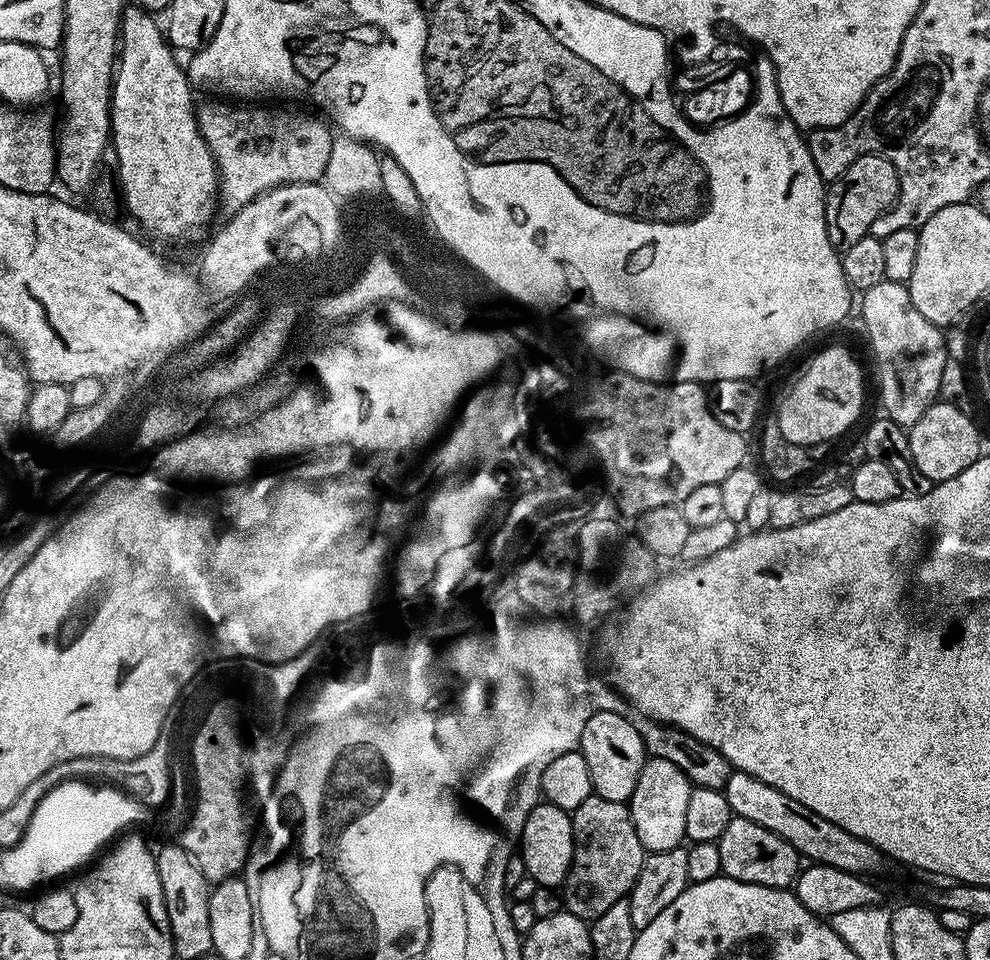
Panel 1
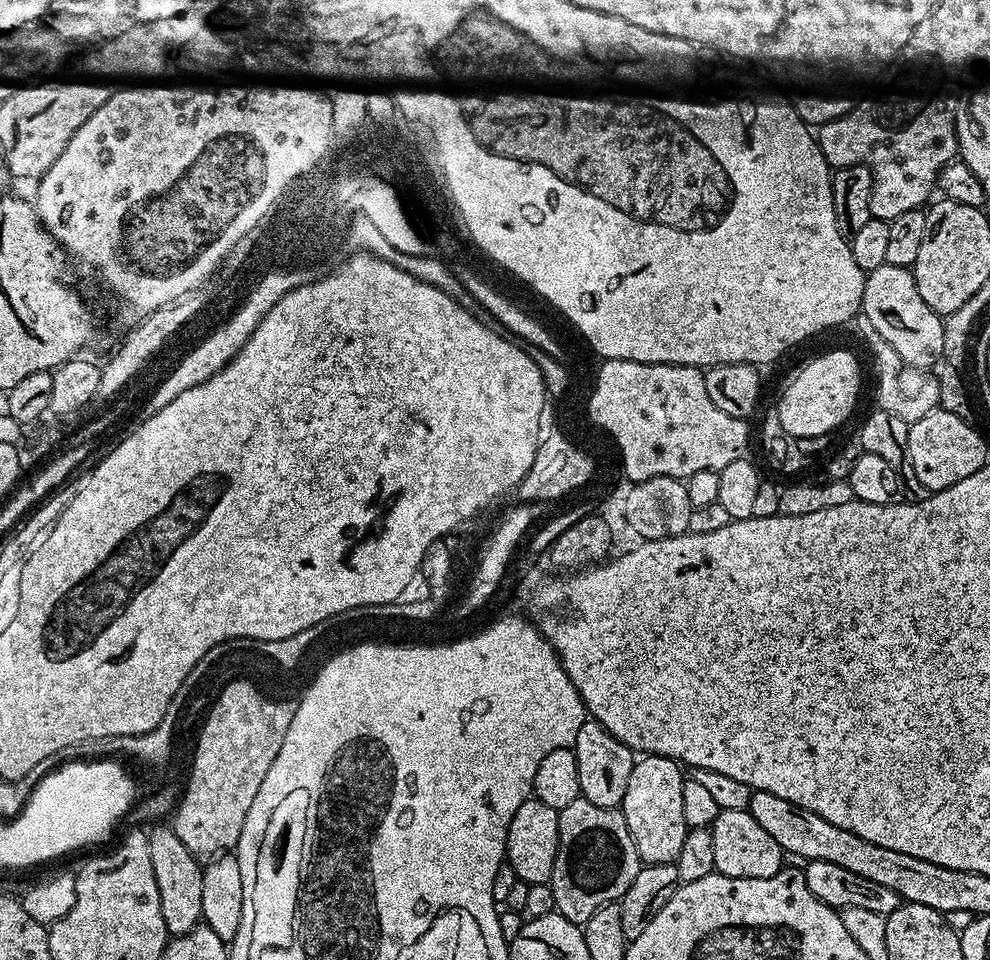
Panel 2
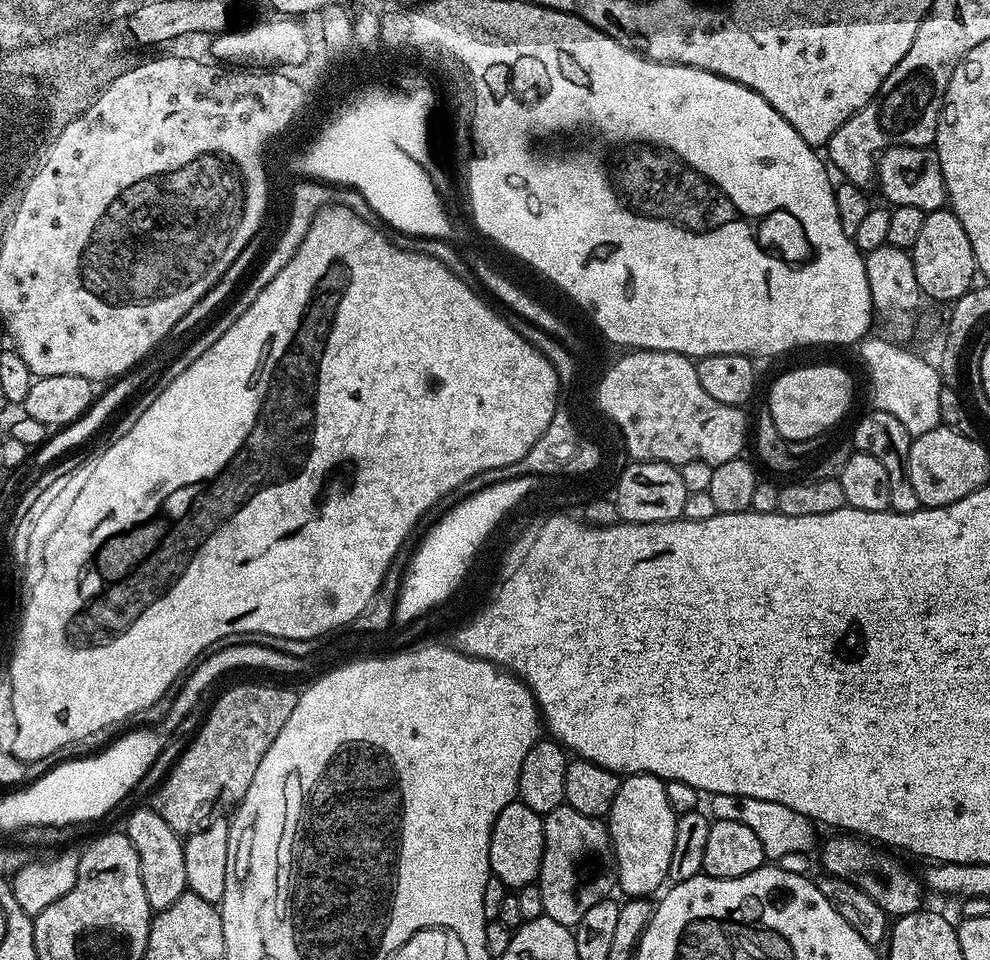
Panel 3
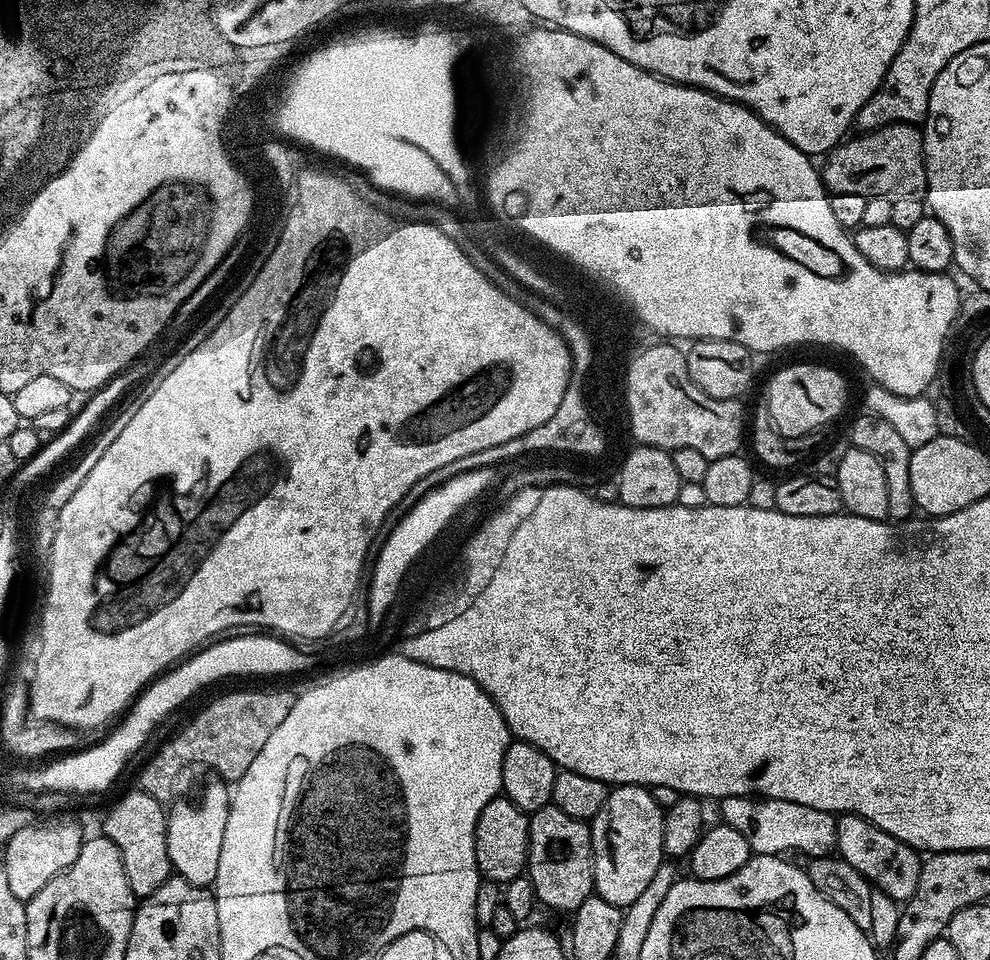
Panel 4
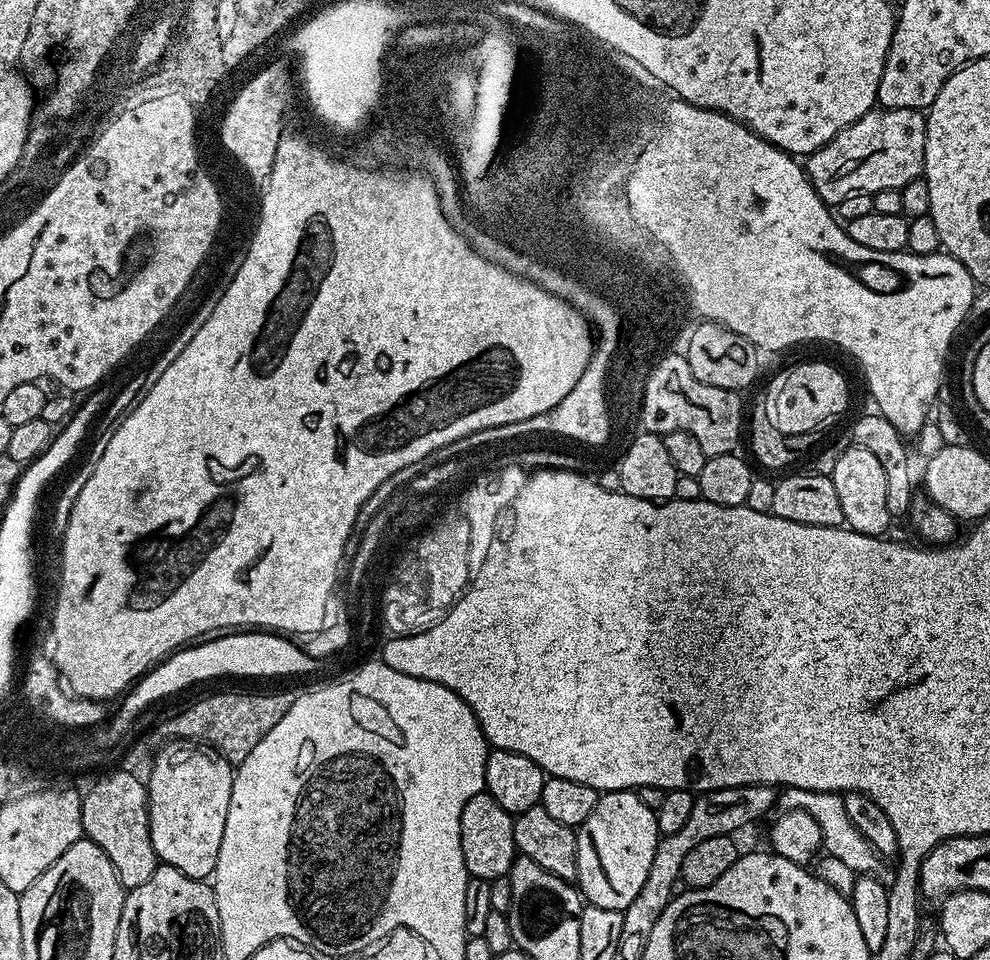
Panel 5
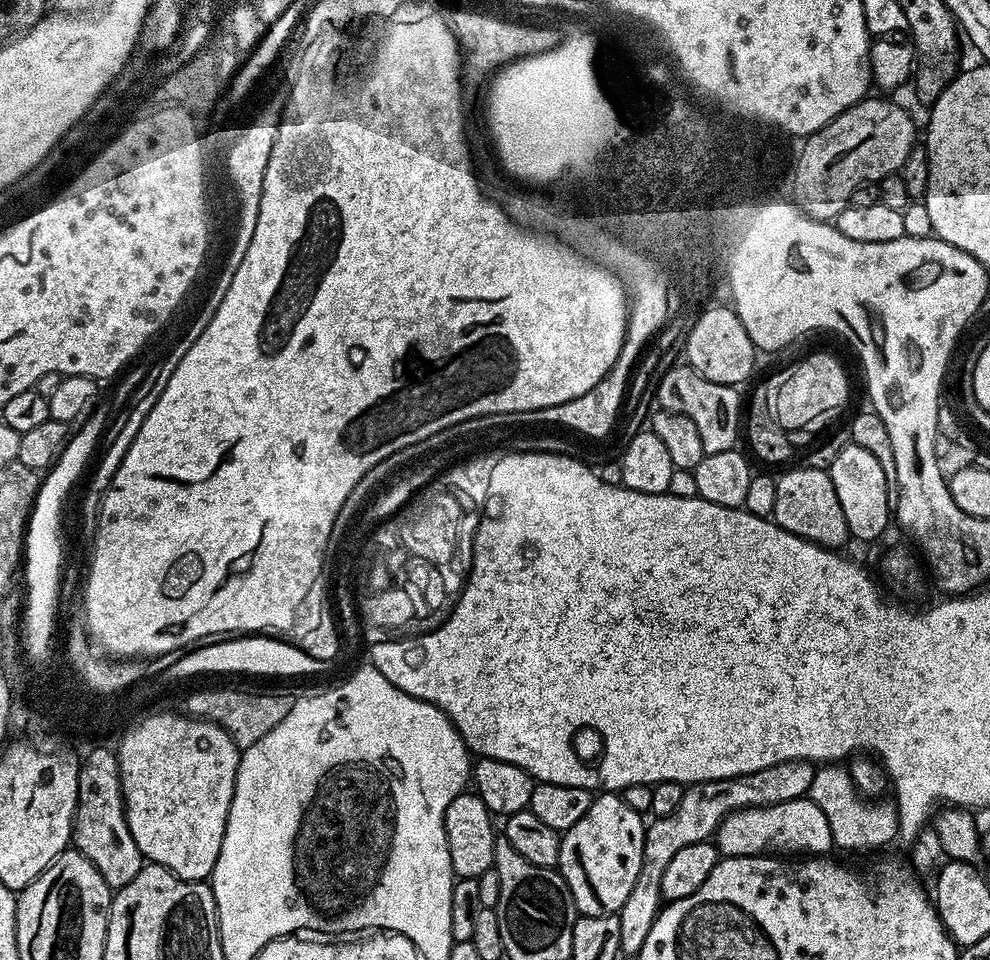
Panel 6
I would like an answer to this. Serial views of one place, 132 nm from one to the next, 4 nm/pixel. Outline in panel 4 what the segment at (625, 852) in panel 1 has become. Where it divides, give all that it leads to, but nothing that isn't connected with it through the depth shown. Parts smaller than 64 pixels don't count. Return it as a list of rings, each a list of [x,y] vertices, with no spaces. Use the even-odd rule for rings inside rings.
[[[551,803],[542,806],[537,812],[528,816],[528,866],[526,875],[533,884],[535,899],[553,908],[556,912],[568,912],[574,914],[586,898],[594,894],[596,883],[594,882],[594,854],[592,853],[592,829],[587,823],[578,818],[570,818],[566,810],[562,810],[557,804]]]

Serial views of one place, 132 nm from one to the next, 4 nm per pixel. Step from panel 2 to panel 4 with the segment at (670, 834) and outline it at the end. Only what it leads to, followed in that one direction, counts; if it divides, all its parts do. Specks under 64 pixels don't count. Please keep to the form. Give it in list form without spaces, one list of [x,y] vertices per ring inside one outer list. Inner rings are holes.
[[[621,784],[609,791],[602,810],[598,810],[590,822],[595,895],[624,910],[647,893],[644,891],[651,886],[660,863],[666,860],[663,850],[664,813],[665,809],[654,802],[645,785]]]

